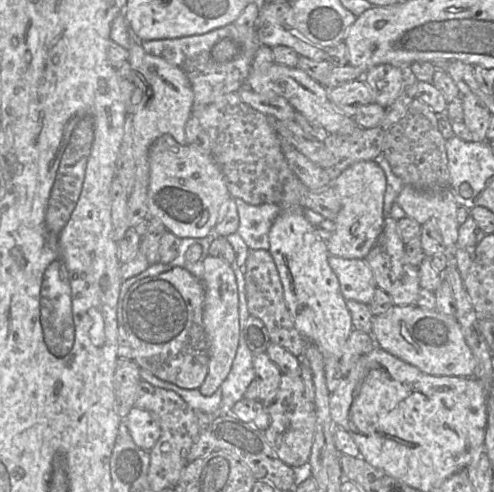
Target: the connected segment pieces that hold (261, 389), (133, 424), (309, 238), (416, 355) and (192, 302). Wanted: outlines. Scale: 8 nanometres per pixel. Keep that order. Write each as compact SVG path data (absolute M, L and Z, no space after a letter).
M266 353L253 358L255 378L248 386L244 399L251 401L270 400L279 388L282 373Z
M134 407L123 418L123 422L137 446L148 451L155 446L161 430L157 420L148 411Z
M303 210L283 211L274 220L268 232L268 252L273 257L284 289L284 299L294 319L296 329L324 354L342 357L342 348L352 331L350 312L343 297L338 278L329 265L329 251L326 241L322 240L301 213Z
M394 305L384 314L373 318L371 336L378 347L428 375L462 378L475 376L476 360L465 341L460 325L454 317L440 311L424 309L418 305Z
M179 267L154 277L129 279L121 285L117 307L118 342L128 341L132 360L157 378L185 389L199 389L210 362L203 325L205 289L198 278Z

